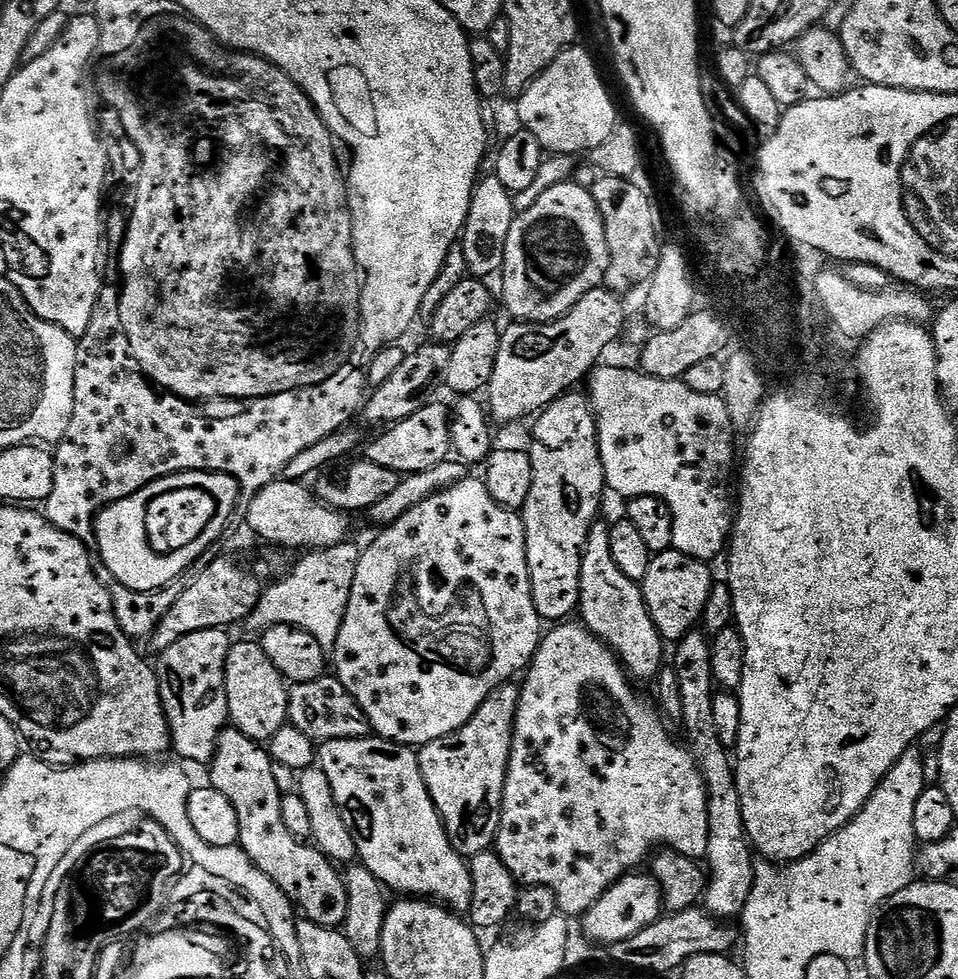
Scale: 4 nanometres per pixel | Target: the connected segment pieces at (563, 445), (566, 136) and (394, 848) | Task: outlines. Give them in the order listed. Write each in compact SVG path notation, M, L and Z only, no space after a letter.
M565 394L549 404L535 417L532 428L532 485L530 498L526 498L522 509L526 558L530 570L530 586L534 598L534 610L538 610L541 621L564 622L580 606L580 559L584 543L593 524L597 523L600 499L606 496L602 458L600 457L600 433L598 421L583 395Z
M573 46L564 49L554 58L554 62L533 84L515 101L516 112L520 115L523 131L534 134L545 153L561 152L572 156L575 152L590 154L596 147L602 146L618 125L616 108L612 105L612 96L606 85L600 81L600 72L592 61L592 56L584 48Z
M375 734L364 736L361 740L325 740L318 748L318 766L324 771L326 778L330 778L330 790L334 790L334 802L338 806L346 826L354 834L359 863L363 867L369 868L380 879L380 883L384 885L385 889L392 891L393 888L394 891L400 892L396 894L404 898L427 898L457 914L467 913L471 909L472 870L469 861L454 850L448 837L448 831L444 829L444 823L434 806L430 790L426 788L426 782L420 769L420 757L415 747L407 744L395 744L392 740L382 740Z

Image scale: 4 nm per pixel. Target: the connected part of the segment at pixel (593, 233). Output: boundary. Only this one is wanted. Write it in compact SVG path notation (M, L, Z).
M556 184L553 188L548 188L524 213L522 211L515 217L513 225L510 227L509 238L506 239L505 260L502 269L504 276L504 304L508 307L511 319L525 324L549 324L552 320L560 320L577 304L590 290L601 287L604 284L604 275L610 266L610 246L606 246L606 230L602 222L602 214L594 202L591 191L580 184Z

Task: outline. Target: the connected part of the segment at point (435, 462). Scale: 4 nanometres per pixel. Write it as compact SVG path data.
M430 402L422 410L410 414L410 418L385 427L385 432L369 446L366 460L399 474L407 474L430 470L449 459L453 451L450 408L449 405L447 408L444 404L436 403Z

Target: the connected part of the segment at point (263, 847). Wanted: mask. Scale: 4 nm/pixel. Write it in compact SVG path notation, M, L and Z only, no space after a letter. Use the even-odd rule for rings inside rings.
M229 726L218 738L210 771L211 787L226 794L226 798L230 798L230 806L234 806L234 811L238 813L239 847L246 850L254 866L258 866L262 874L270 874L270 878L274 878L274 882L302 913L303 919L312 920L318 926L340 928L348 906L348 890L341 869L319 848L294 838L294 834L286 830L286 822L282 822L284 796L276 781L277 769L267 747Z

